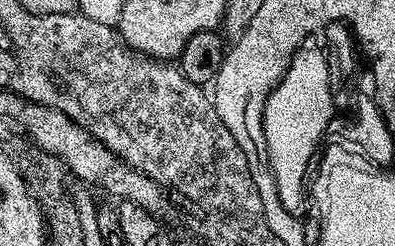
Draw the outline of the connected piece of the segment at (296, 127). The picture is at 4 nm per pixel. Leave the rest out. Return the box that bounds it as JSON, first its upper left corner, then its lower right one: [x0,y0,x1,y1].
[260,42,336,212]

